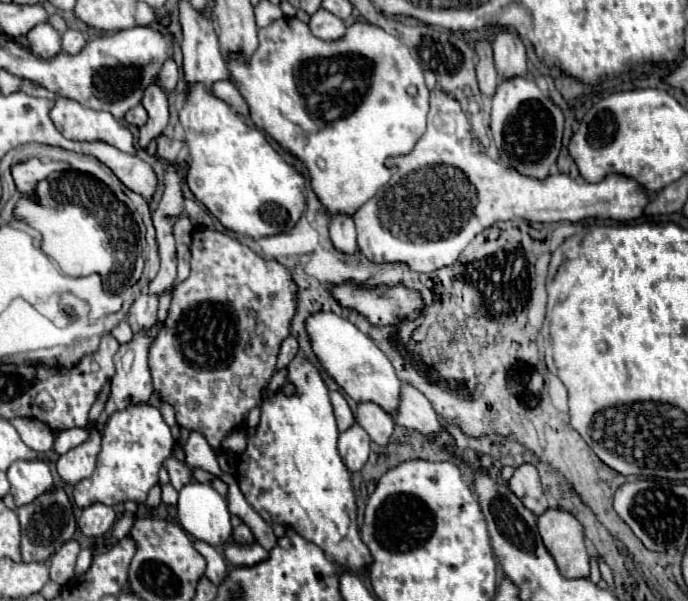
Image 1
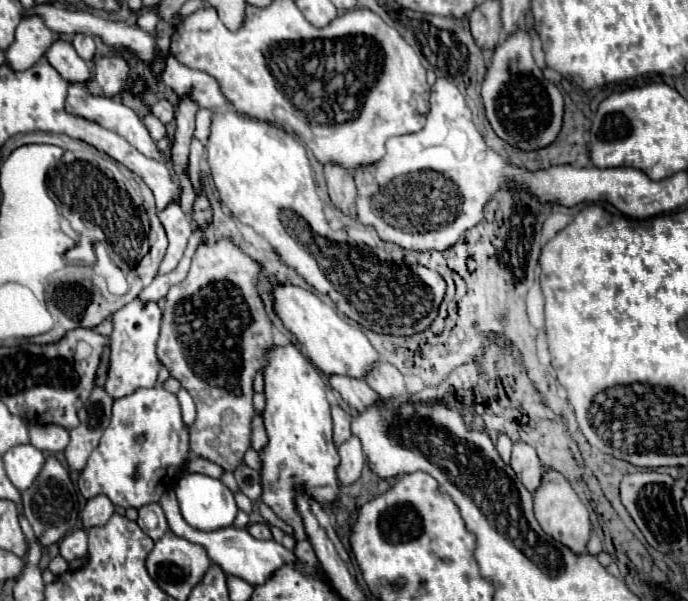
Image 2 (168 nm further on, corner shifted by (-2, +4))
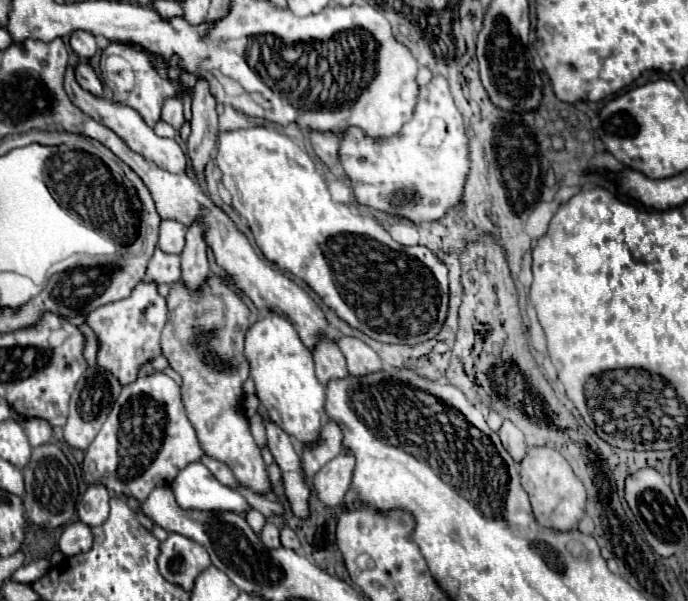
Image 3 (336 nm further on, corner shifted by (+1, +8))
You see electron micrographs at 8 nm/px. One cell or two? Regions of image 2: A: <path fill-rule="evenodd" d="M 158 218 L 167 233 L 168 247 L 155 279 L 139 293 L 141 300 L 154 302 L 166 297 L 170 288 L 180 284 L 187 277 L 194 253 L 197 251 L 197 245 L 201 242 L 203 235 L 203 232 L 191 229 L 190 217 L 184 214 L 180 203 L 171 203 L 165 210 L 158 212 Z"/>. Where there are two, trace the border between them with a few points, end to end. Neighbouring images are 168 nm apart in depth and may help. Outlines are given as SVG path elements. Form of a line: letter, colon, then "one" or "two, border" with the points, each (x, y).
A: two, border (194, 231), (190, 235), (176, 266), (169, 271), (158, 273)

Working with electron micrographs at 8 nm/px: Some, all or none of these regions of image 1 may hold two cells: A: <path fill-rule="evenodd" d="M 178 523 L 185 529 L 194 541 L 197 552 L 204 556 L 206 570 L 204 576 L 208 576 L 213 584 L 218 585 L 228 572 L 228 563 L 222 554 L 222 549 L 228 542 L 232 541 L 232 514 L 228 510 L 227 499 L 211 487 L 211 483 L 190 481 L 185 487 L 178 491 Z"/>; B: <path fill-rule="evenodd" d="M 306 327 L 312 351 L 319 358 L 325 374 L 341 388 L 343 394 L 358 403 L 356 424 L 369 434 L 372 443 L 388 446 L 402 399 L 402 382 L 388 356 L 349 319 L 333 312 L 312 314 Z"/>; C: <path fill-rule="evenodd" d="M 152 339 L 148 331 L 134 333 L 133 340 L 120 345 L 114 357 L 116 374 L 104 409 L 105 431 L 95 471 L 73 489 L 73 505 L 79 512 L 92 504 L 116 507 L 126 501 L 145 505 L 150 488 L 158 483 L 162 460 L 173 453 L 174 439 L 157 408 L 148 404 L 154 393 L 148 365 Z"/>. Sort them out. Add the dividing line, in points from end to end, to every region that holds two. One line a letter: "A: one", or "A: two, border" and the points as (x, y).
A: two, border (193, 540), (195, 538), (200, 539), (221, 551)
B: two, border (358, 403), (376, 403), (394, 420)
C: two, border (146, 403), (132, 404), (123, 410), (116, 411), (105, 417)

